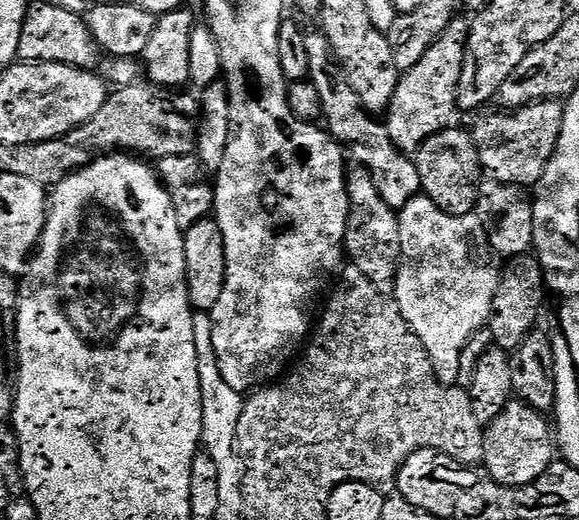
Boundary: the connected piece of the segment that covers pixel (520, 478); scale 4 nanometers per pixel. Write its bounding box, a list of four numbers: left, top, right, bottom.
[481,401,556,486]

